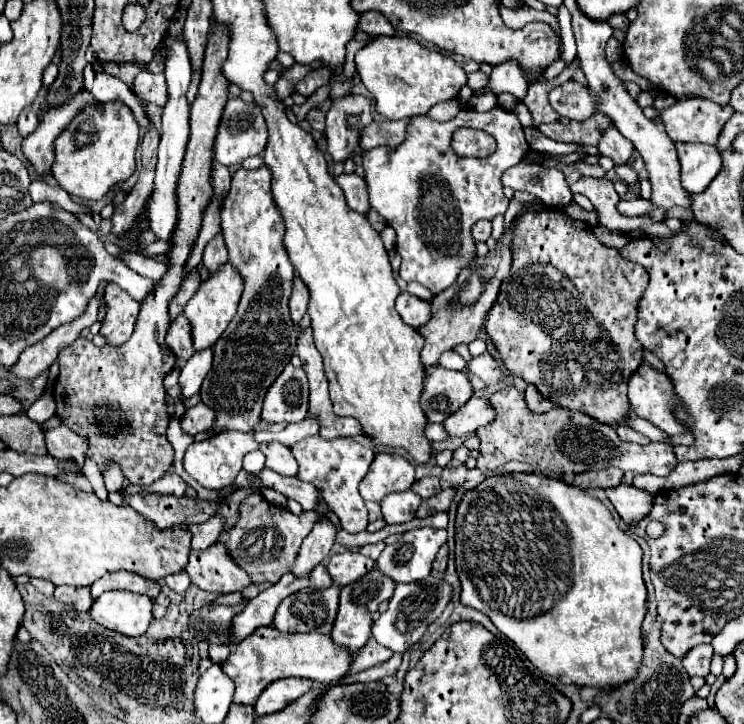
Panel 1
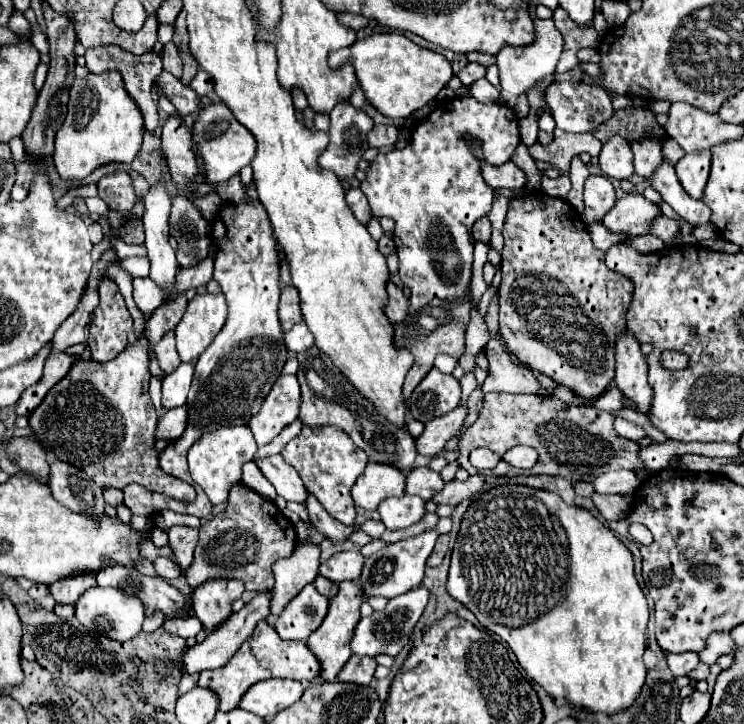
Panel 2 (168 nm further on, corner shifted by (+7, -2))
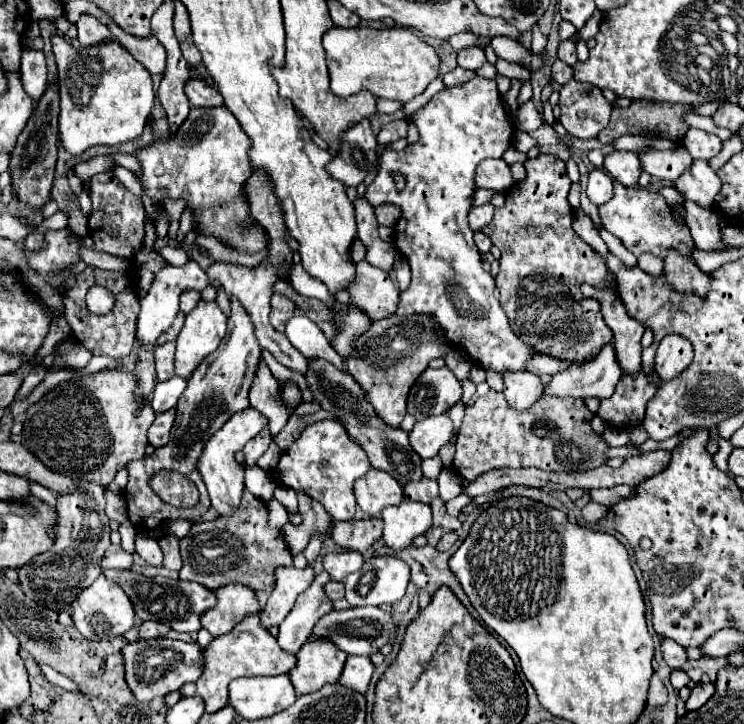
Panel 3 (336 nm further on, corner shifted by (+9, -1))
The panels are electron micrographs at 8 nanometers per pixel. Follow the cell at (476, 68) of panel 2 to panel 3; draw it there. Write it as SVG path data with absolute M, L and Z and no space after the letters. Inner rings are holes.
M477 47L463 49L463 51L457 53L457 63L459 63L459 67L463 67L463 69L477 71L479 67L483 67L483 65L487 63L485 51L483 51L483 49L477 49Z

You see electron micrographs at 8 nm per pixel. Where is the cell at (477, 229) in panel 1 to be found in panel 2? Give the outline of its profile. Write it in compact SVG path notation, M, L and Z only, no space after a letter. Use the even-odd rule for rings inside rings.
M487 216L479 218L473 224L473 238L475 240L481 240L481 242L489 242L489 238L491 238L491 222L489 222Z

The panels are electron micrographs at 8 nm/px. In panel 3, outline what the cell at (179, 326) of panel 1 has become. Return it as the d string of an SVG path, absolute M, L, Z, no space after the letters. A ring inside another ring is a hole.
M167 341L163 345L155 347L155 369L157 369L157 379L167 381L175 375L173 371L173 355L175 355L175 343Z

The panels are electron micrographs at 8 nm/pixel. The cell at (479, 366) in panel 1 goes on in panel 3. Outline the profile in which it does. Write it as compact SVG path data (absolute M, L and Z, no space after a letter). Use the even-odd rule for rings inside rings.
M605 345L597 357L581 365L569 365L563 373L553 375L545 385L545 395L553 397L611 397L623 371L615 359L611 345Z

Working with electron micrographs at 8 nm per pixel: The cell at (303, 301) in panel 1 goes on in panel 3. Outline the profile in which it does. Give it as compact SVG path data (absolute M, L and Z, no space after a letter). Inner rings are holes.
M273 295L271 297L271 325L277 331L285 331L287 321L295 315L295 305L293 301L289 301L285 295Z

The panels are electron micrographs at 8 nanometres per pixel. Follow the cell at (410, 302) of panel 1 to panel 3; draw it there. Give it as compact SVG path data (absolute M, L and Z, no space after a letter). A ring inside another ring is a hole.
M359 261L357 277L351 283L349 297L359 309L363 309L373 321L395 315L399 303L399 289L391 281L389 273L369 265L367 261Z

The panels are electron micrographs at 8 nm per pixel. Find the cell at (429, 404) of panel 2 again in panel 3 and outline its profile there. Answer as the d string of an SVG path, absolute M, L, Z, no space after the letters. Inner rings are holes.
M425 369L413 383L407 399L407 413L417 421L447 413L461 399L461 383L447 369Z

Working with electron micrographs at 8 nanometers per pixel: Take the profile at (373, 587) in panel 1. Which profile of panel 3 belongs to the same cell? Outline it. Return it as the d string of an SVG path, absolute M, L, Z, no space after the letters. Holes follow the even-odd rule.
M307 641L297 653L297 665L289 677L297 695L313 693L327 683L337 683L347 653L335 649L329 641Z

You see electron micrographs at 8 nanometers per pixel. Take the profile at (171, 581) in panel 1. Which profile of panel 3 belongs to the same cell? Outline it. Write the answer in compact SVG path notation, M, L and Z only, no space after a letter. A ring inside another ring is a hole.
M139 533L135 539L135 553L139 553L141 559L145 559L149 565L163 567L163 551L159 549L157 539Z

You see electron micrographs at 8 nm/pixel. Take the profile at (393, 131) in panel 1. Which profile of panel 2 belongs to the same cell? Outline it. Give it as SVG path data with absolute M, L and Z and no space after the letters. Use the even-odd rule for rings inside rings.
M379 124L369 132L371 148L393 148L395 142L397 142L397 126L393 124Z

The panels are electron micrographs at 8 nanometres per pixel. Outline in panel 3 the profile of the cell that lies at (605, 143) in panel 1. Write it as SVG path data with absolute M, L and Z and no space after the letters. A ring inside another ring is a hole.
M613 151L613 153L609 153L603 161L603 169L613 179L623 183L625 187L635 187L639 175L641 175L641 167L639 167L639 159L637 159L635 151Z

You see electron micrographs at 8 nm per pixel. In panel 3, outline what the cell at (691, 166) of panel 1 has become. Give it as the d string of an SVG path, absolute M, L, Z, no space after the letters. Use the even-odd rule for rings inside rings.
M695 159L691 163L691 167L679 175L679 179L675 181L675 187L687 199L709 209L713 205L715 195L721 189L721 179L717 177L717 173L711 169L711 165L707 161Z

